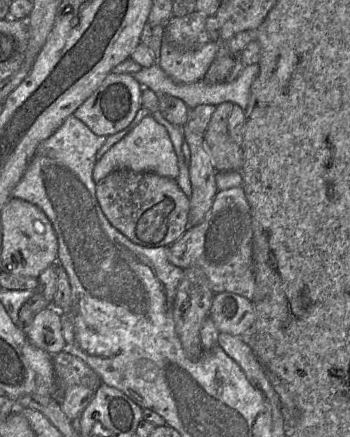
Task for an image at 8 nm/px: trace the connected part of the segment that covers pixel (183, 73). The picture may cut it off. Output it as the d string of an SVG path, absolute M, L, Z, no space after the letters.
M163 39L156 63L177 83L192 83L204 78L219 52L221 42L209 41L196 50L181 50Z

